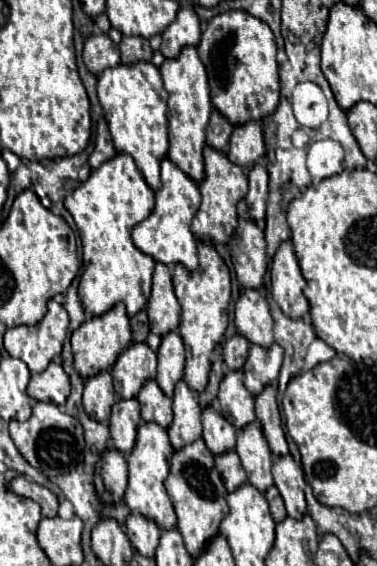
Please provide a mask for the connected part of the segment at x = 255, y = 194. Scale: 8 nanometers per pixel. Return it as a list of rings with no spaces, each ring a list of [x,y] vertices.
[[[256,163],[248,173],[248,209],[250,217],[264,227],[264,213],[266,213],[266,199],[268,199],[268,171],[264,165]]]

